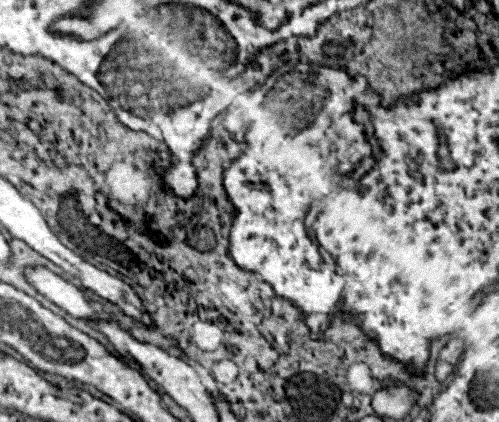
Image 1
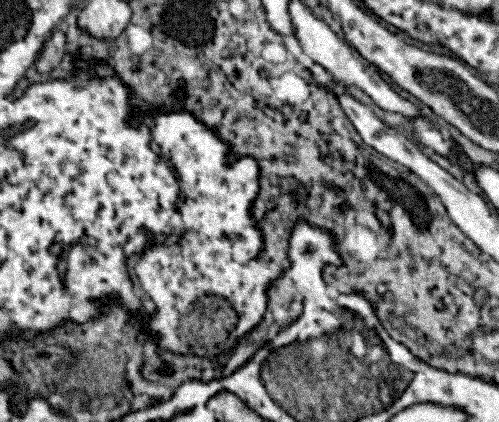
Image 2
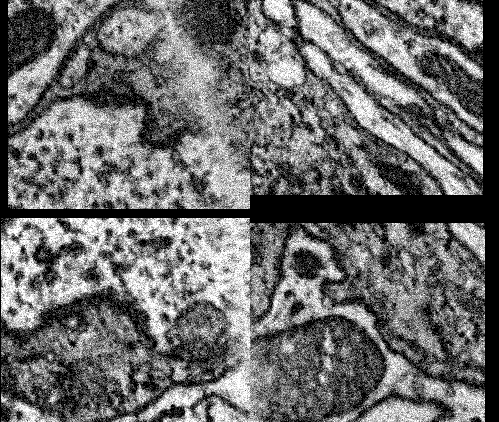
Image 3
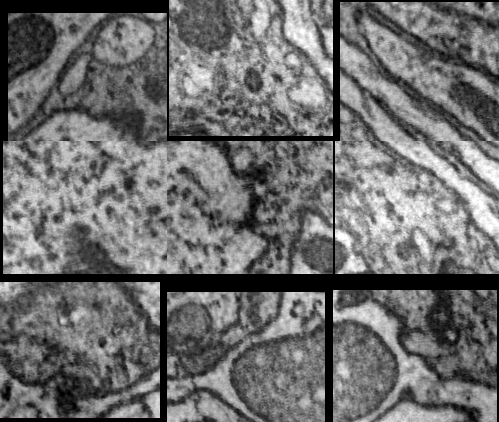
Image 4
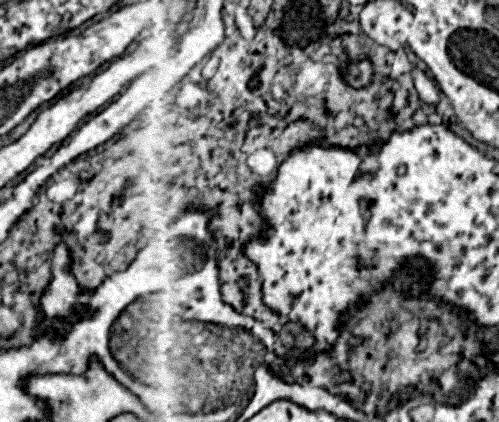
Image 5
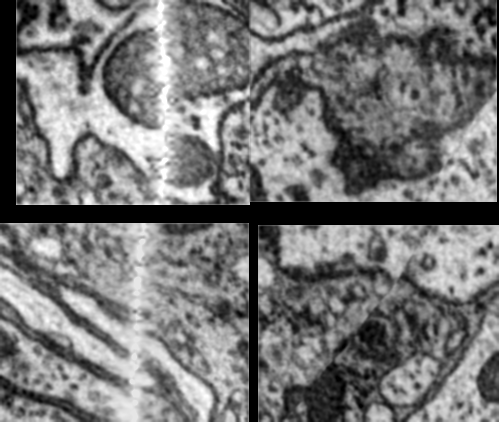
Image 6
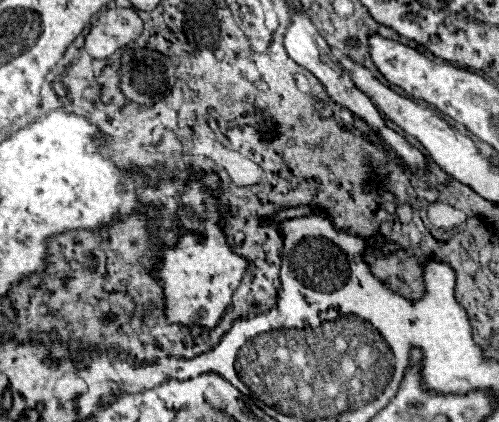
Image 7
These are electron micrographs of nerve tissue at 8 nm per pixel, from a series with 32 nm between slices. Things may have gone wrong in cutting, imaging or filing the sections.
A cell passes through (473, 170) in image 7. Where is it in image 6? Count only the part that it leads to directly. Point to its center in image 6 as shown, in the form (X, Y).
(44, 314)

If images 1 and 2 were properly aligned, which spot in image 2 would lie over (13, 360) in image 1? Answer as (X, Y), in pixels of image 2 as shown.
(484, 71)

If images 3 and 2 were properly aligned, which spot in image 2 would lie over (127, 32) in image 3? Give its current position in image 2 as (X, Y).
(104, 19)

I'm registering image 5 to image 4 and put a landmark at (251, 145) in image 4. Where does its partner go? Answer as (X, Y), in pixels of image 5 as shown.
(254, 147)

